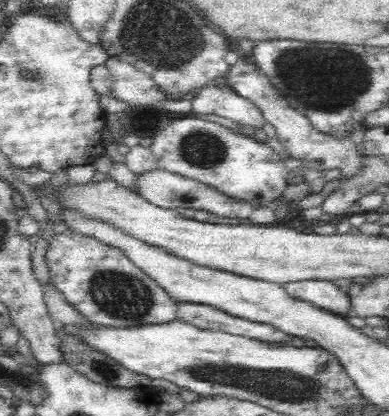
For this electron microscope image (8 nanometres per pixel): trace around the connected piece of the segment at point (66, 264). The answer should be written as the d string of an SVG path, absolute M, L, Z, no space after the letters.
M70 229L59 232L49 243L45 260L49 282L63 293L68 303L85 319L98 326L127 328L176 320L176 300L136 267L121 249L91 235L76 233Z

